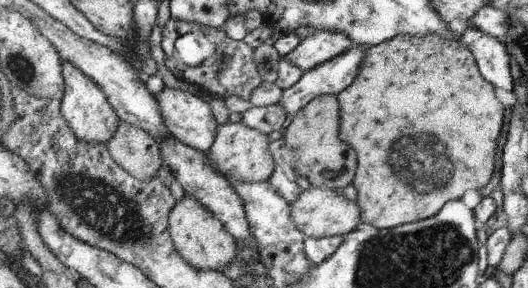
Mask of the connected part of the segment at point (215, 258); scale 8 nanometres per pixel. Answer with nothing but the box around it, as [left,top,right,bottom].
[171,196,238,271]

